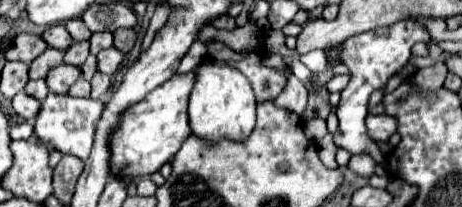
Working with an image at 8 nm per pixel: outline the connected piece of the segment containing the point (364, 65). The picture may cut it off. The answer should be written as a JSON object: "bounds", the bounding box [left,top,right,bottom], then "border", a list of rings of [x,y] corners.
{"bounds":[333,21,443,163],"border":[[[399,21],[399,23],[393,23],[391,27],[377,27],[377,29],[359,33],[359,35],[355,35],[355,37],[351,37],[339,45],[339,47],[343,47],[343,65],[347,65],[347,69],[351,73],[351,81],[341,91],[341,101],[339,101],[339,107],[335,111],[339,117],[339,129],[333,135],[337,147],[349,151],[351,155],[367,153],[377,163],[385,161],[385,155],[379,149],[379,145],[371,143],[371,139],[365,135],[365,123],[363,121],[369,113],[369,107],[367,107],[369,95],[375,89],[383,87],[391,75],[395,75],[399,69],[403,69],[407,65],[407,61],[411,57],[411,47],[417,41],[423,41],[427,45],[430,57],[433,59],[437,59],[443,53],[437,44],[431,43],[427,31],[417,21]]]}

